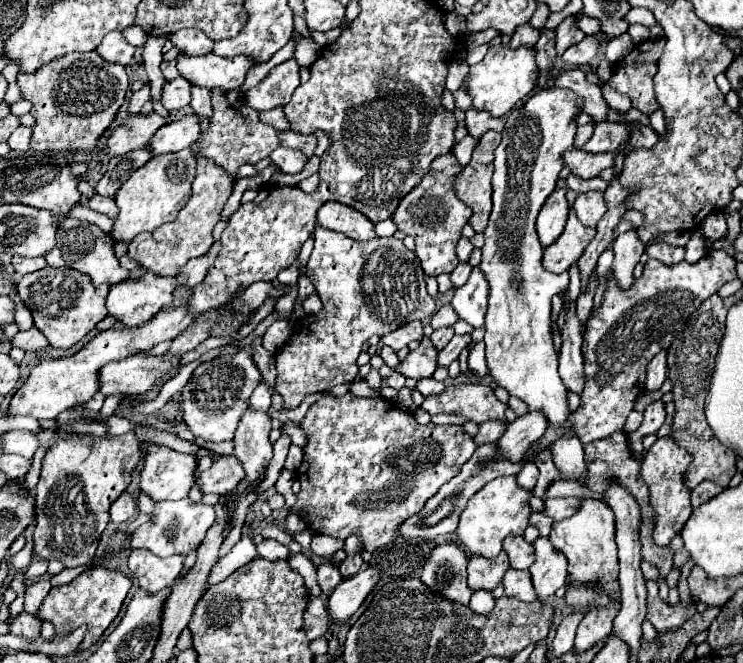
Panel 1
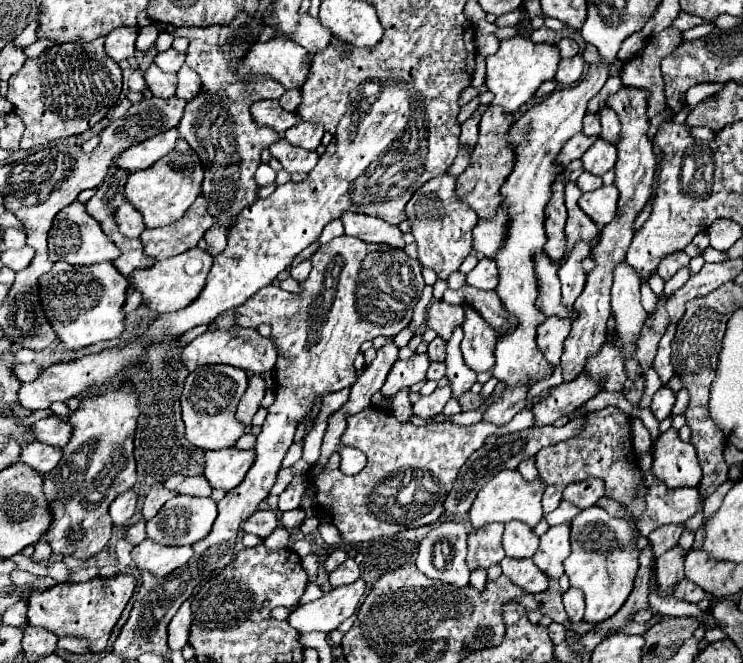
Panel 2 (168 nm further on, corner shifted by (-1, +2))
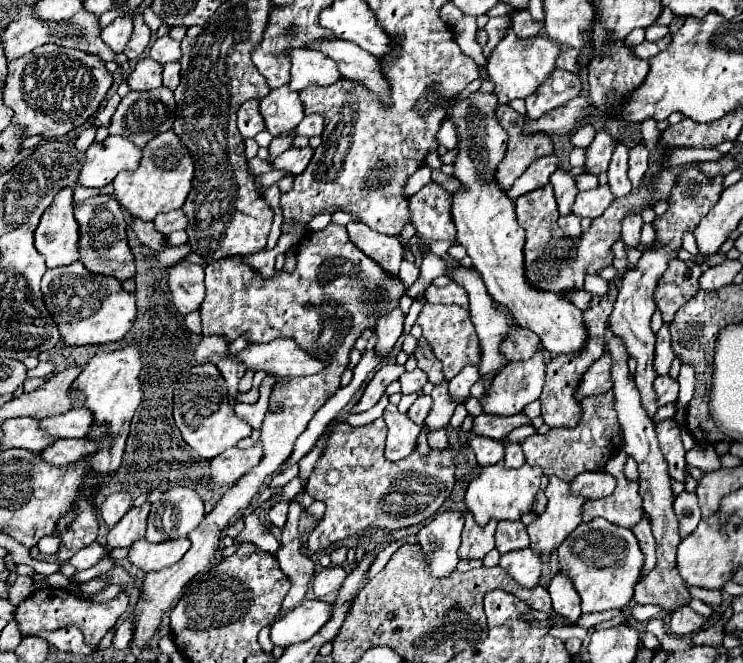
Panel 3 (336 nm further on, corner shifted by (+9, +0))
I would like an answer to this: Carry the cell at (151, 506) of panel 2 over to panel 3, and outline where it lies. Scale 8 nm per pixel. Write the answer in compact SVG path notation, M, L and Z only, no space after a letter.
M144 502L142 506L130 508L128 514L120 520L120 524L116 524L110 534L108 534L108 546L116 548L116 546L130 546L136 540L144 538L144 530L146 530L146 518L150 512L150 502Z

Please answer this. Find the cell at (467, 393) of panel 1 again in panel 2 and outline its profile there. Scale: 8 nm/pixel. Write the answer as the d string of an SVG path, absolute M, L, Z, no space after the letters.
M436 388L430 396L424 396L418 402L414 402L412 412L420 418L430 418L434 414L440 414L448 400L450 400L450 388Z

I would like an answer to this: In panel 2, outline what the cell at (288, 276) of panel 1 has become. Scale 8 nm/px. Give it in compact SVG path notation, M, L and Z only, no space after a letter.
M334 220L332 224L328 224L328 226L322 230L318 242L320 242L320 244L328 244L332 238L342 236L342 234L344 234L344 224L342 224L340 220Z

